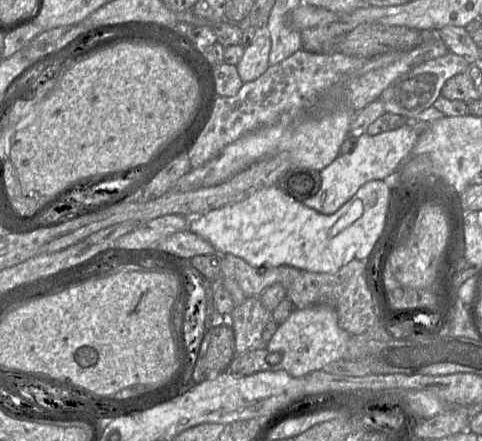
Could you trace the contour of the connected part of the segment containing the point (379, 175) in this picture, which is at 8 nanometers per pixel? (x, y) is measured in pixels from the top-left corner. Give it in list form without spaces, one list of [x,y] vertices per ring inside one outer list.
[[[408,119],[407,124],[395,130],[377,135],[364,133],[359,136],[353,151],[339,155],[331,164],[320,171],[322,179],[320,190],[302,203],[322,214],[333,214],[366,182],[390,180],[416,145],[417,131],[412,125],[417,125],[415,119]]]

